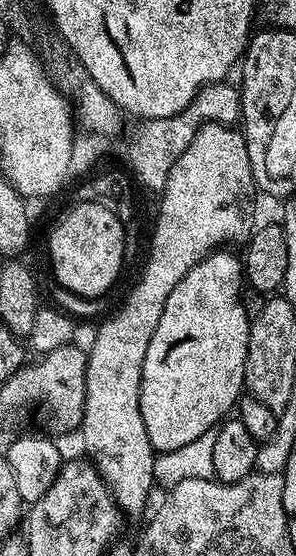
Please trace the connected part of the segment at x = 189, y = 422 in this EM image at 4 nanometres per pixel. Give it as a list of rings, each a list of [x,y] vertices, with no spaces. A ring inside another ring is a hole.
[[[225,248],[213,251],[199,264],[195,264],[195,268],[191,268],[191,272],[187,272],[187,276],[179,280],[179,284],[175,284],[171,296],[167,296],[163,304],[163,316],[159,316],[159,328],[155,328],[155,336],[151,336],[151,344],[147,344],[147,356],[143,356],[139,408],[143,412],[143,428],[147,428],[147,440],[151,440],[154,451],[162,454],[183,448],[183,444],[191,444],[191,440],[199,440],[203,432],[214,429],[236,407],[245,390],[245,365],[247,364],[251,319],[250,315],[245,312],[243,291],[241,292],[241,286],[243,290],[243,262],[238,255],[236,258],[235,255],[228,254],[229,252]]]

